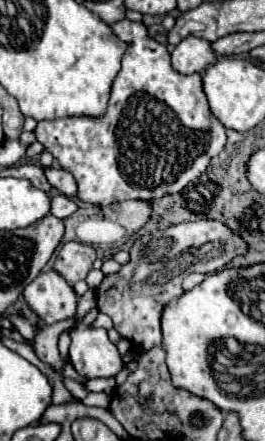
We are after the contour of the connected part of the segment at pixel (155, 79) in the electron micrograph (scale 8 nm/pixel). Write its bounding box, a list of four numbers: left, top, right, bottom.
[34,19,226,207]

